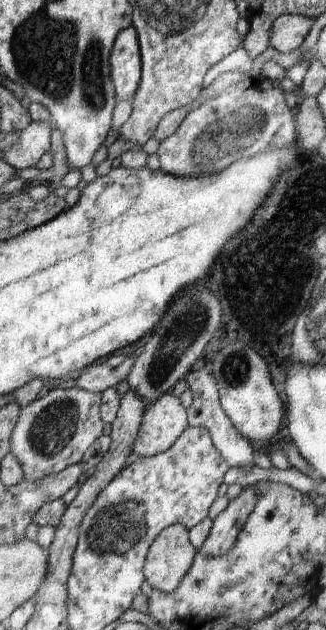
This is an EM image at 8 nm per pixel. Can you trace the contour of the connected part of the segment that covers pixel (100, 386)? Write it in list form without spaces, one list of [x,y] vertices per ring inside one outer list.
[[[133,355],[127,357],[117,367],[110,367],[105,361],[90,364],[83,368],[75,384],[83,390],[97,394],[102,393],[107,388],[115,387],[116,384],[127,378],[133,364],[135,364],[135,359]]]

